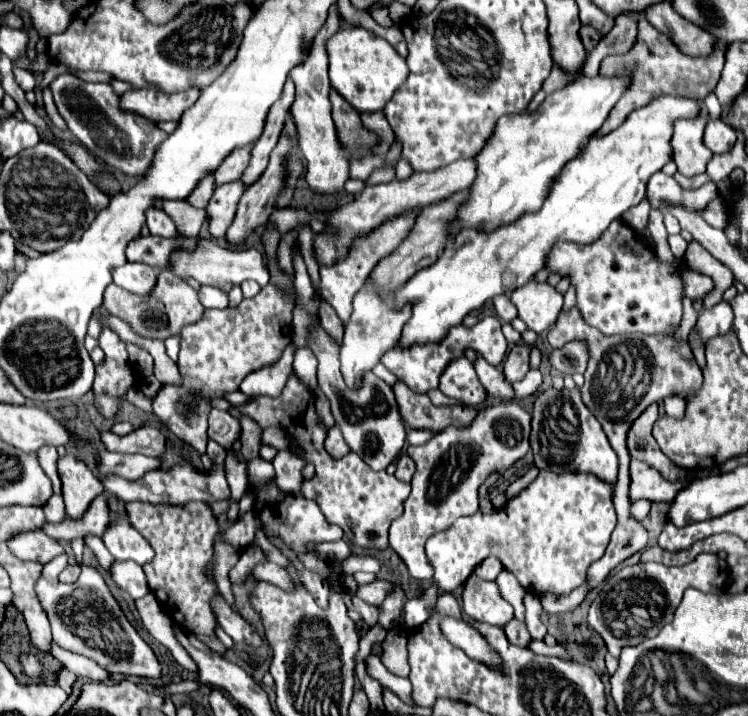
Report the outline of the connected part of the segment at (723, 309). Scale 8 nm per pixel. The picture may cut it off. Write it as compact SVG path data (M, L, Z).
M719 302L711 310L703 308L699 314L697 326L699 326L699 334L701 334L703 342L707 342L715 334L731 330L731 304Z

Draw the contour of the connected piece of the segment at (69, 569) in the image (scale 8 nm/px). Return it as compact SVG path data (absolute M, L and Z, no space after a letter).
M69 564L60 574L59 581L63 583L73 583L81 573L81 568L77 564Z

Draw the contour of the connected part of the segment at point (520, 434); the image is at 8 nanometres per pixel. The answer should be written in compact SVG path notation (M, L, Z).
M497 404L483 408L467 428L445 428L423 446L409 446L417 470L411 480L411 494L405 512L393 520L389 530L391 548L403 558L417 580L431 580L433 568L425 554L425 544L435 532L445 532L457 518L471 516L479 510L479 486L493 470L505 470L521 460L529 450L531 414L519 404Z

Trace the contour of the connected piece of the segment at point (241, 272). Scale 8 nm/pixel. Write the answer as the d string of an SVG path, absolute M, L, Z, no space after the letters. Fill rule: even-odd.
M201 240L195 252L173 254L171 270L173 270L173 274L177 274L181 278L195 278L197 282L201 282L205 286L213 286L225 294L229 294L233 286L239 286L245 280L255 280L261 287L269 283L267 260L259 250L255 250L255 248L231 250L231 248L223 248L223 246L215 244L213 240Z

